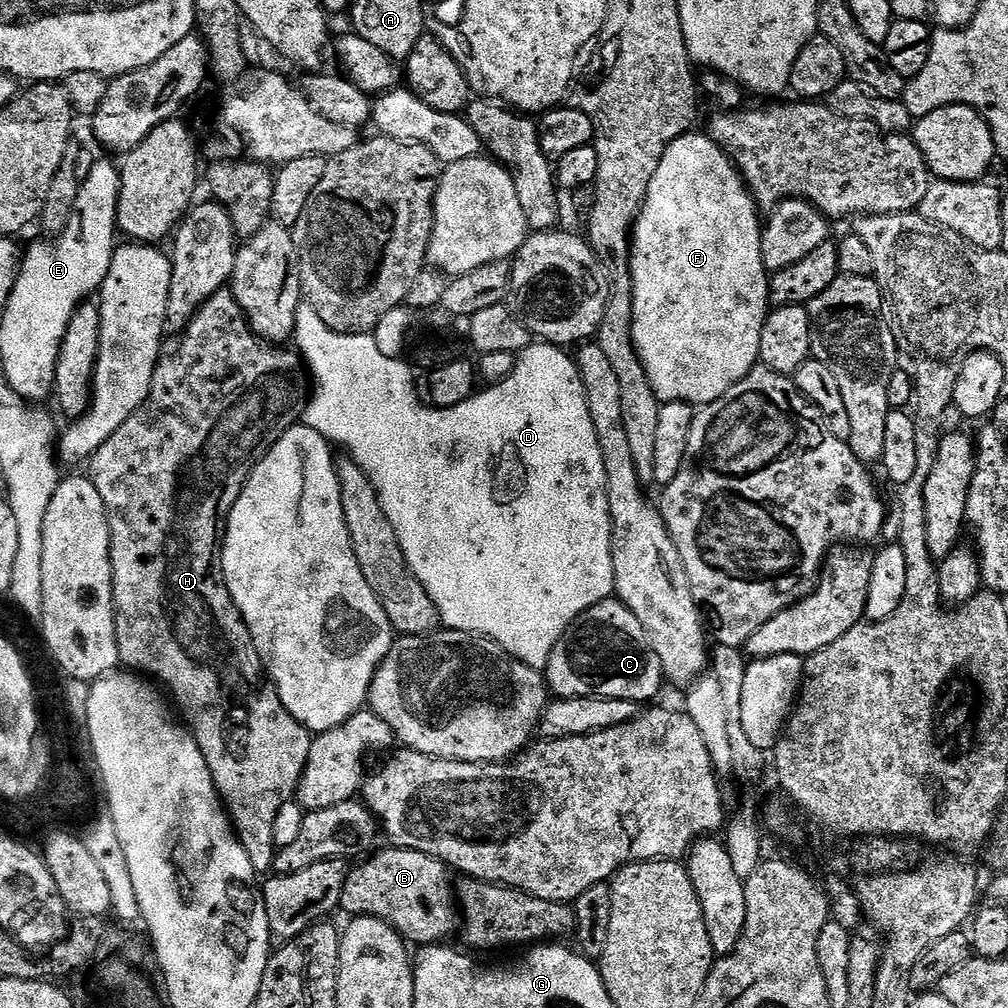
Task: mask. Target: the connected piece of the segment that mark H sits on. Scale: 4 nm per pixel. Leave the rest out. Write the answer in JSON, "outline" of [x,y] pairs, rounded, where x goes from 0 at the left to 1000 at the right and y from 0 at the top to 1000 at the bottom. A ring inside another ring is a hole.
{"outline":[[[223,288],[212,292],[192,312],[192,315],[183,326],[172,349],[164,348],[155,360],[153,375],[149,383],[149,391],[92,452],[89,453],[91,468],[89,475],[101,490],[101,498],[107,504],[107,521],[109,522],[109,558],[111,559],[111,576],[113,577],[113,601],[115,602],[115,632],[117,633],[117,649],[119,659],[135,669],[150,673],[156,680],[167,682],[166,689],[170,697],[183,709],[182,717],[190,731],[196,736],[196,744],[200,744],[200,752],[204,752],[204,760],[208,760],[208,768],[212,772],[214,787],[222,798],[222,804],[234,823],[240,843],[244,843],[244,851],[248,851],[248,859],[256,867],[270,865],[270,856],[276,844],[274,837],[274,813],[278,805],[294,789],[300,768],[308,752],[308,740],[312,733],[311,727],[293,714],[280,700],[280,692],[276,692],[276,685],[266,674],[262,658],[256,645],[250,640],[250,630],[228,589],[222,580],[220,565],[220,545],[222,544],[222,528],[226,525],[226,511],[236,498],[248,470],[256,462],[256,458],[299,416],[304,394],[308,389],[308,373],[297,350],[286,343],[267,341],[250,330],[246,318],[242,316],[242,309],[236,304],[232,292]]]}

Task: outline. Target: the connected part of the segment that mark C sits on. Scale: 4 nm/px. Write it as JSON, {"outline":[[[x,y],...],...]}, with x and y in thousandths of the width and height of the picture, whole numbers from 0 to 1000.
{"outline":[[[604,593],[585,601],[560,626],[544,654],[542,678],[552,692],[592,690],[647,696],[661,676],[637,617],[613,593]]]}

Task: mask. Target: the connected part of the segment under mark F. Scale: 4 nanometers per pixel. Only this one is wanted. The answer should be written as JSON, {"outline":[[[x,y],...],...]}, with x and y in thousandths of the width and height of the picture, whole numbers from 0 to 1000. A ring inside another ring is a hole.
{"outline":[[[684,129],[674,135],[661,149],[657,161],[653,161],[653,169],[649,169],[649,177],[645,177],[643,191],[631,220],[627,224],[627,283],[629,284],[629,312],[627,313],[627,334],[633,355],[641,367],[641,375],[645,375],[645,383],[649,391],[657,399],[681,399],[688,403],[697,403],[716,395],[724,383],[736,379],[751,364],[754,356],[754,340],[756,339],[756,323],[764,309],[762,280],[764,271],[758,267],[756,260],[756,214],[752,203],[746,196],[734,170],[730,168],[725,157],[700,133],[693,135],[690,129]]]}

